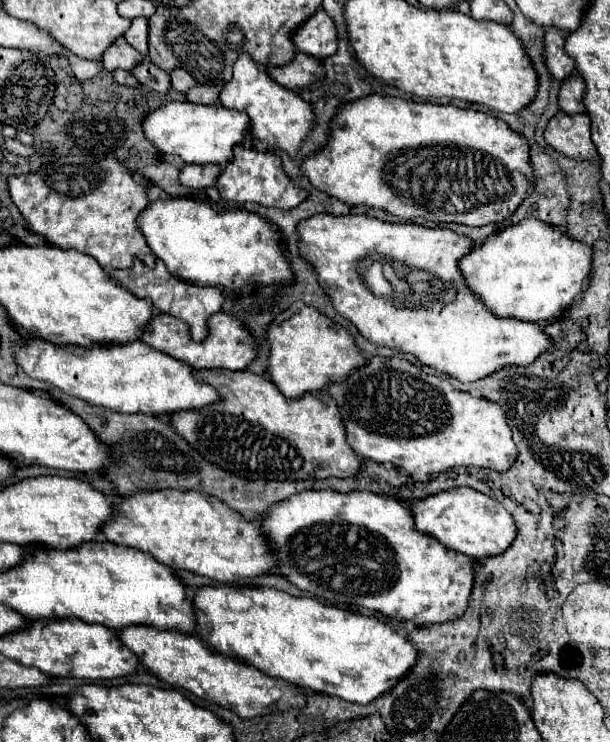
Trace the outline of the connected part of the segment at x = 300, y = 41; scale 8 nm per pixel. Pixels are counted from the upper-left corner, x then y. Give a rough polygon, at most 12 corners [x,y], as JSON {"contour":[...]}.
{"contour":[[319,9],[295,31],[299,51],[325,59],[337,51],[335,23]]}

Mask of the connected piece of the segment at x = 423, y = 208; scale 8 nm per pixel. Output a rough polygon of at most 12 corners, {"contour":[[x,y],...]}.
{"contour":[[377,93],[301,169],[347,205],[471,227],[533,191],[501,119]]}

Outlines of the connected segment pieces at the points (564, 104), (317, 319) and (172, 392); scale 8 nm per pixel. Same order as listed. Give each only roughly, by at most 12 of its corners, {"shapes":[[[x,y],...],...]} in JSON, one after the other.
{"shapes":[[[569,77],[559,93],[561,111],[585,113],[583,79]],[[315,307],[271,323],[267,377],[299,399],[367,359]],[[43,339],[15,361],[91,405],[173,415],[221,401],[143,341]]]}

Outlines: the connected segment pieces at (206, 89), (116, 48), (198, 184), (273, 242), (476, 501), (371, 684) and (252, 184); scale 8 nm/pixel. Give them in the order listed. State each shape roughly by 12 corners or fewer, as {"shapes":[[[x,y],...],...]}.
{"shapes":[[[197,85],[187,93],[191,103],[219,105],[219,87]],[[123,37],[105,53],[105,71],[131,71],[143,61]],[[187,165],[181,175],[185,187],[203,189],[203,165]],[[153,201],[137,223],[167,271],[241,289],[295,281],[257,213]],[[469,487],[415,501],[419,531],[475,559],[517,537],[511,513]],[[201,587],[197,635],[367,705],[419,649],[377,617],[275,588]],[[235,147],[221,197],[293,209],[309,195],[279,155]]]}

